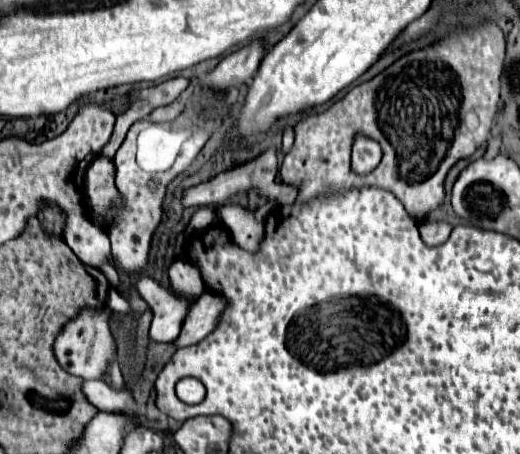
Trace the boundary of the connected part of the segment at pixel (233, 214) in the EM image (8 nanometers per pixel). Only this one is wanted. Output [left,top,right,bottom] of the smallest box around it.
[219,204,263,250]

